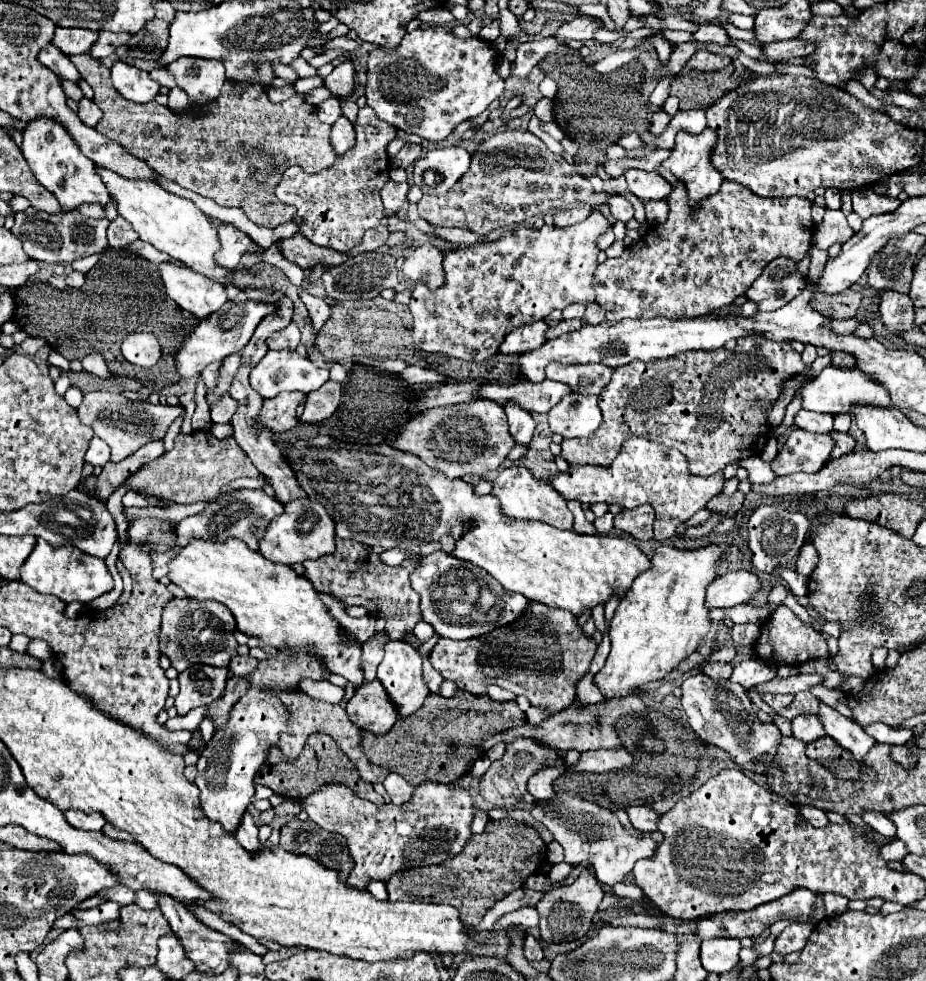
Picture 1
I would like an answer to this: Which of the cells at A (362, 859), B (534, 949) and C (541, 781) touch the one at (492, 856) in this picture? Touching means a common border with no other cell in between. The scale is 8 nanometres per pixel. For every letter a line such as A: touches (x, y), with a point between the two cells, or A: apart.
A: touches (430, 865)
B: apart
C: apart

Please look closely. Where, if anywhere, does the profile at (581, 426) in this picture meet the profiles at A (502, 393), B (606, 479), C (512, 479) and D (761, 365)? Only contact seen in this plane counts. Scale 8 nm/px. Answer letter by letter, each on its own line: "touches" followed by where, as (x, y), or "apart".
A: touches (559, 401)
B: apart
C: apart
D: touches (596, 429)

